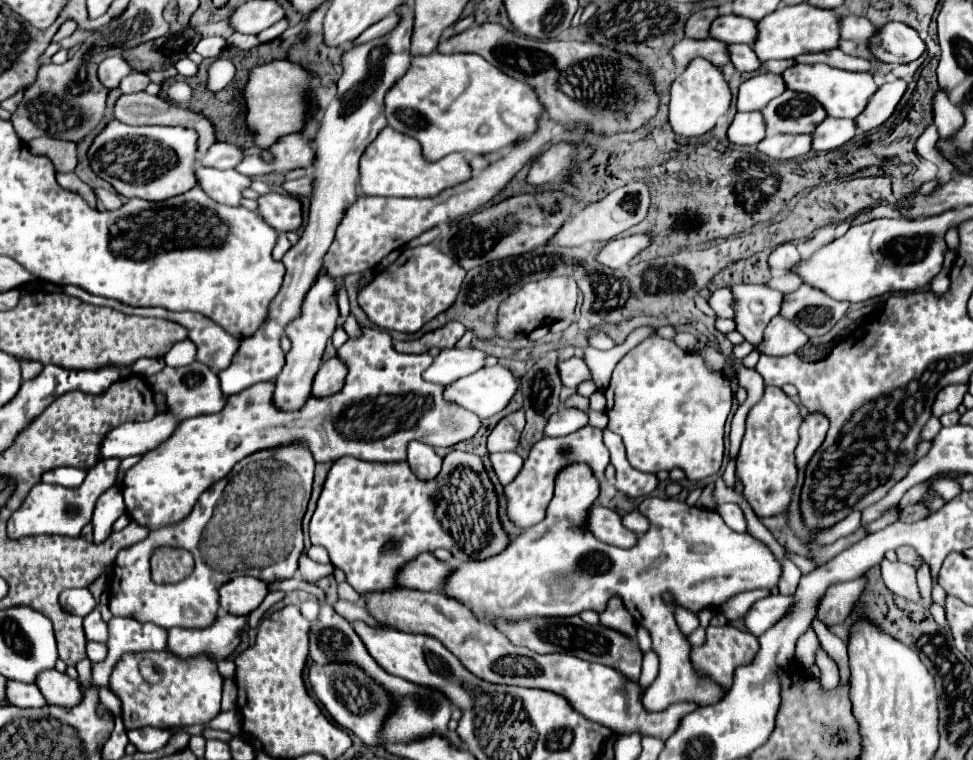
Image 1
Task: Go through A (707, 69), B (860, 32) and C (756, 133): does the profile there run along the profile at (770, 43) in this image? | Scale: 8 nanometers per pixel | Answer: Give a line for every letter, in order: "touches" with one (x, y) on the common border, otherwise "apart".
A: apart
B: touches (840, 26)
C: apart

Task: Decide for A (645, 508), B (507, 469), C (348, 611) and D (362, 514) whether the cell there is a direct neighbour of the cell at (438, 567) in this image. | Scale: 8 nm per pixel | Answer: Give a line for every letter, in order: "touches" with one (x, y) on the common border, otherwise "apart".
A: touches (446, 578)
B: apart
C: apart
D: touches (407, 563)

